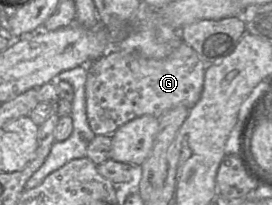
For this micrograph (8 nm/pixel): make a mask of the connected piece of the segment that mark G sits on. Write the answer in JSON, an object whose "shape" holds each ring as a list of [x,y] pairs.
{"shape":[[[181,42],[163,59],[114,48],[88,64],[85,97],[91,130],[95,135],[112,135],[120,126],[136,117],[160,117],[179,105],[192,108],[203,92],[206,67],[197,52],[185,42]]]}

